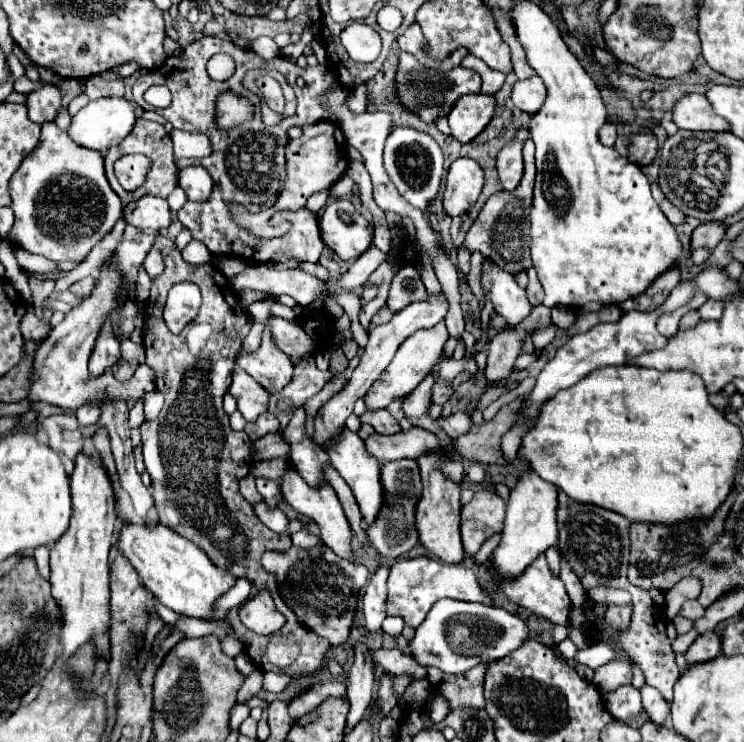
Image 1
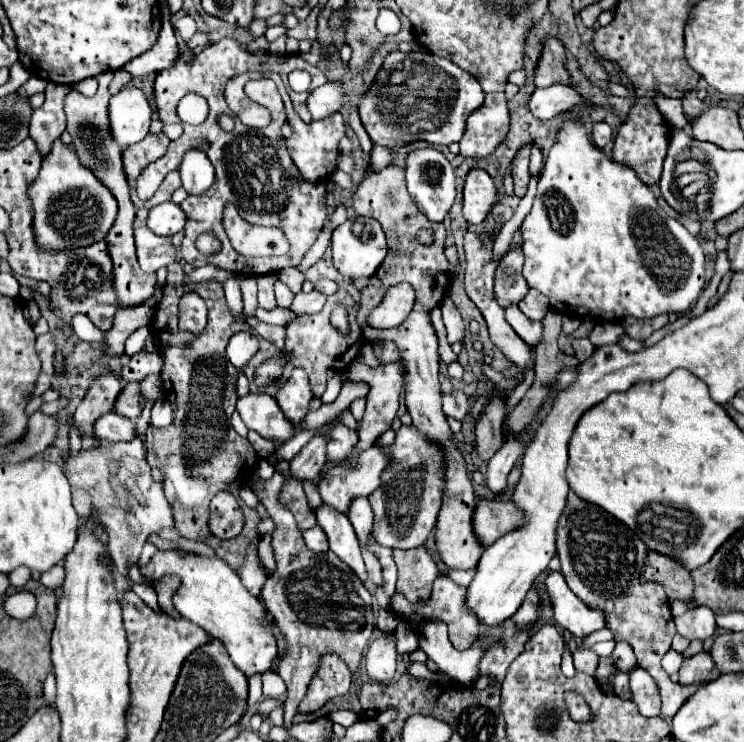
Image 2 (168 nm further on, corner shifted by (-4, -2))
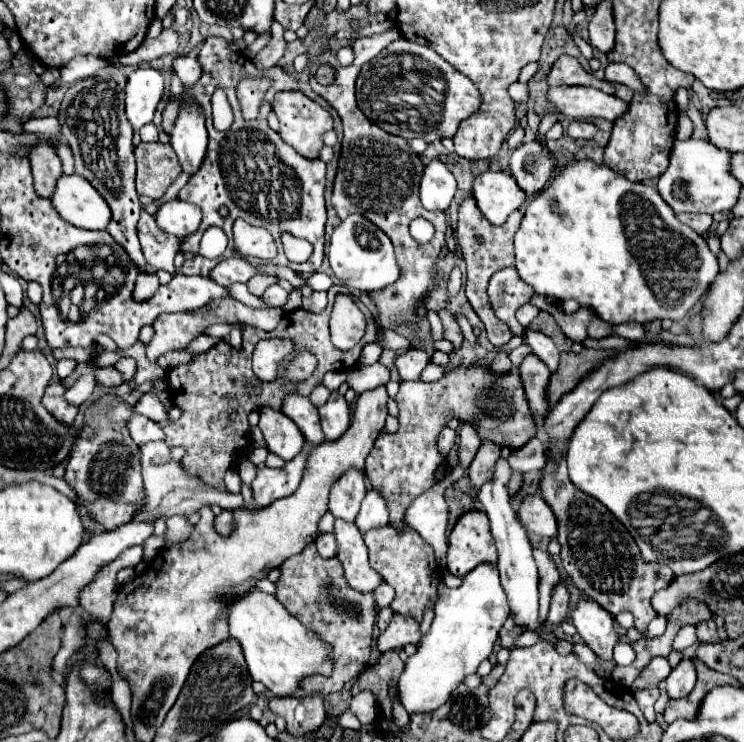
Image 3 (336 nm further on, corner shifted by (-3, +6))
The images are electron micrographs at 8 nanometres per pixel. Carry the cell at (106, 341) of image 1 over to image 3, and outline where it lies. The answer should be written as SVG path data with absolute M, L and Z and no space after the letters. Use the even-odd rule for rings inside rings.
M106 395L90 403L84 413L84 425L76 435L76 445L66 463L64 479L78 493L78 501L84 503L94 519L108 531L128 523L144 497L140 451L126 429L126 421L132 413L132 405L116 395Z

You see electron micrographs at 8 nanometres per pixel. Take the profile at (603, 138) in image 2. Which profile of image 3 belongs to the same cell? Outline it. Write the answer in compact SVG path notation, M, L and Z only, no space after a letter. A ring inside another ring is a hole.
M572 121L568 127L568 135L572 139L592 139L598 133L598 127L590 121Z

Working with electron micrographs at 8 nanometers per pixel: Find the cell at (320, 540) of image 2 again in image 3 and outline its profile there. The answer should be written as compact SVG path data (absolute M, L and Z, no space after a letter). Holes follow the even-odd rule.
M322 533L316 537L316 547L322 557L336 557L336 539L332 533Z

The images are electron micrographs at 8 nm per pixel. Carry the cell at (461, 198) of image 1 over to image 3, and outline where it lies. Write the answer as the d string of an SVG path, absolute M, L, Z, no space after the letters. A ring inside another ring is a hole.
M486 171L474 179L472 195L480 213L494 225L502 225L506 217L520 209L526 193L518 187L510 173Z

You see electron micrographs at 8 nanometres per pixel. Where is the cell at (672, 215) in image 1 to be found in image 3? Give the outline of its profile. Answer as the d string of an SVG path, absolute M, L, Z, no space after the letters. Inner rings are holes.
M678 213L676 215L682 223L686 223L688 227L692 227L696 233L704 233L710 229L712 225L712 217L710 215L692 215L692 213Z

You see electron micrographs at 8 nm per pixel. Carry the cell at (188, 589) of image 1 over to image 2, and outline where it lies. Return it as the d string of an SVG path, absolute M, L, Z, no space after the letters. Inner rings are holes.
M157 551L155 557L143 565L141 575L147 579L159 579L167 573L175 573L181 577L181 587L173 595L175 609L187 617L189 621L203 627L213 639L219 639L231 661L247 675L263 675L271 671L273 661L277 659L277 637L271 629L271 617L259 597L251 595L239 575L225 565L219 557L209 555L193 555L181 557L177 551Z

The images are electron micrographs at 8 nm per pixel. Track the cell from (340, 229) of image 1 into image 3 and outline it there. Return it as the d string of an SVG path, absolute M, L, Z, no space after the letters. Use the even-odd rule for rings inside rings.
M360 213L346 217L332 233L328 259L334 275L342 285L348 285L358 291L378 291L398 279L398 265L394 259L394 249L390 237L370 221L366 221Z

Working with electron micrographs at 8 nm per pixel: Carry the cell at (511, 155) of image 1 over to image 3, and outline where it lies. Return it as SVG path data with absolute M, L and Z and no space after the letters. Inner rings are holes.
M538 141L520 145L510 159L510 171L526 195L544 189L552 177L552 169L554 163L548 155L542 155L542 143Z

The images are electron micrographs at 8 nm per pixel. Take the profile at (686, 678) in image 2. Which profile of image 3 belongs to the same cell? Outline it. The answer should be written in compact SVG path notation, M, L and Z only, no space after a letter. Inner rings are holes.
M682 659L666 679L666 693L670 697L684 697L694 689L696 665L692 659Z

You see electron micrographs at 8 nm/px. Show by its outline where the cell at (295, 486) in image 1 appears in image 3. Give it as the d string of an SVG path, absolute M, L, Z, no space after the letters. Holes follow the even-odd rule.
M336 519L334 537L338 543L338 559L344 565L348 583L362 593L374 591L382 583L382 577L368 565L368 549L358 527L350 521Z

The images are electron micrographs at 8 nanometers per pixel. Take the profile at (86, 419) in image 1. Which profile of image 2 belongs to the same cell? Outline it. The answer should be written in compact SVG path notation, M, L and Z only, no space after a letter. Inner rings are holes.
M109 413L97 421L95 435L105 441L133 441L139 431L131 419L121 417L117 413Z

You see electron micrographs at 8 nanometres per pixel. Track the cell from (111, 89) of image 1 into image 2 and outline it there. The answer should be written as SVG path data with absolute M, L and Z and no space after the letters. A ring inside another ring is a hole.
M119 69L119 71L113 73L113 81L111 81L111 85L109 85L109 91L111 91L111 93L117 93L121 87L129 85L129 81L131 81L131 75L129 75L127 71Z

